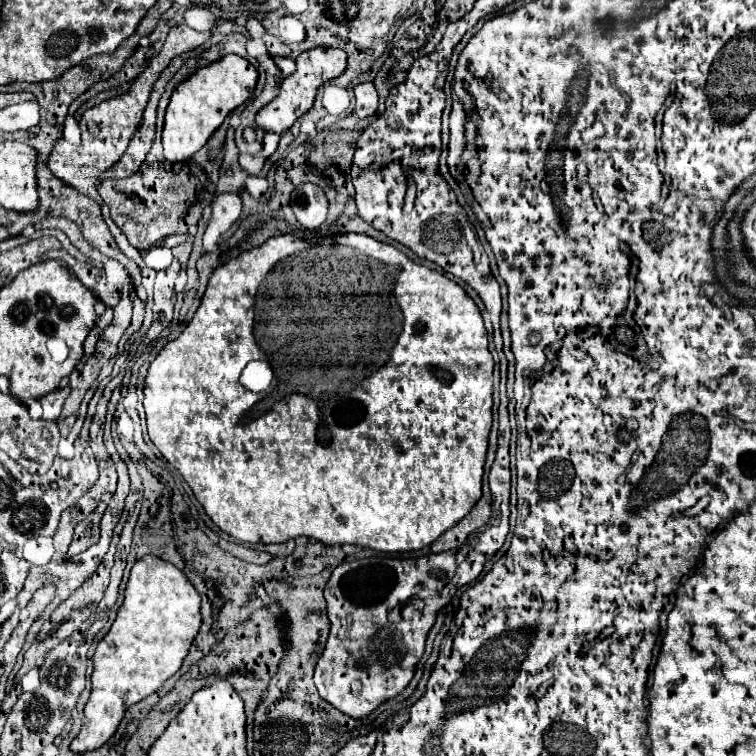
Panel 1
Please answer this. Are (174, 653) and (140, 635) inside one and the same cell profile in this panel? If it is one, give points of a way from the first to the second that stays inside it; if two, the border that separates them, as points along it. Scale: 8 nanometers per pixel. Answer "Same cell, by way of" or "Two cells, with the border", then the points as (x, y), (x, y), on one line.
Same cell, by way of (160, 635)

